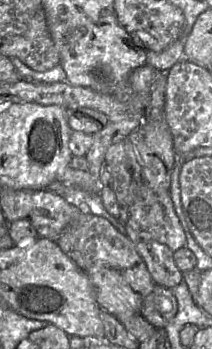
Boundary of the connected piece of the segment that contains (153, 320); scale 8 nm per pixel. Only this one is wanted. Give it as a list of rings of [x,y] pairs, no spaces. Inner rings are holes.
[[[156,285],[142,303],[140,313],[156,329],[163,329],[176,315],[177,300],[171,289]]]

